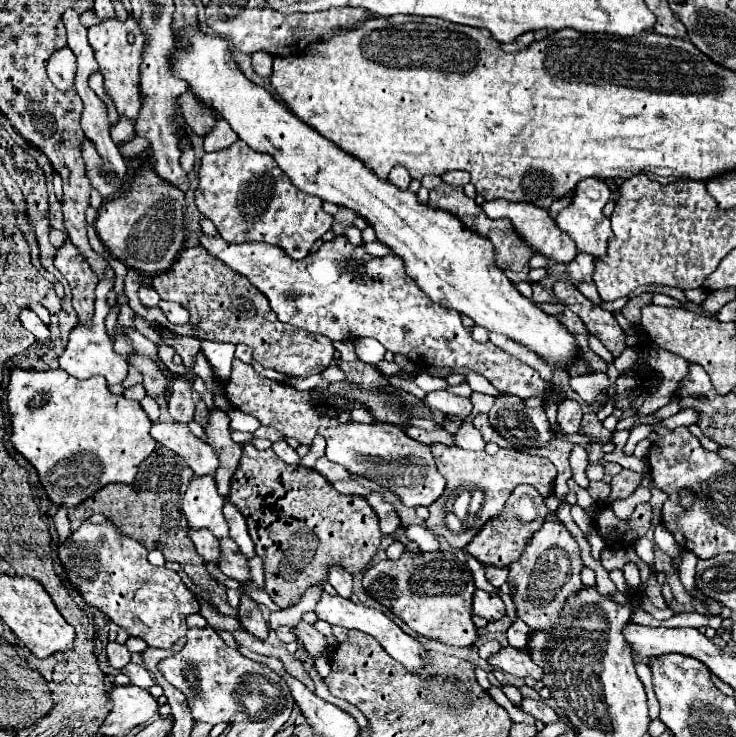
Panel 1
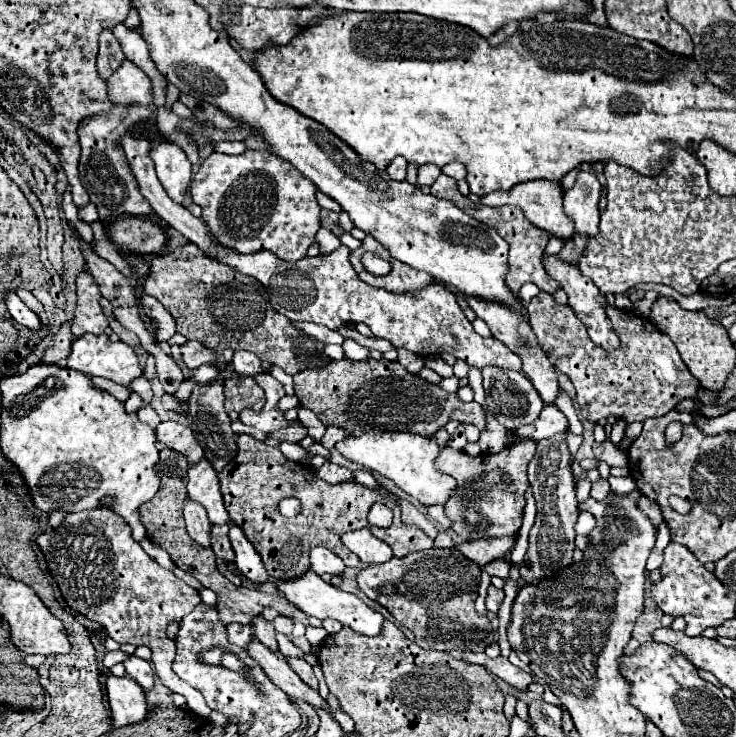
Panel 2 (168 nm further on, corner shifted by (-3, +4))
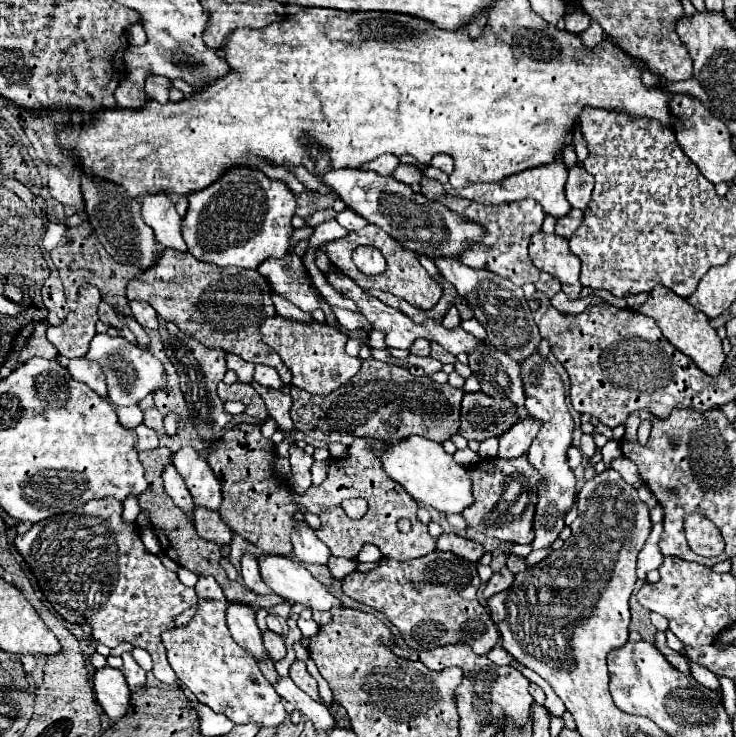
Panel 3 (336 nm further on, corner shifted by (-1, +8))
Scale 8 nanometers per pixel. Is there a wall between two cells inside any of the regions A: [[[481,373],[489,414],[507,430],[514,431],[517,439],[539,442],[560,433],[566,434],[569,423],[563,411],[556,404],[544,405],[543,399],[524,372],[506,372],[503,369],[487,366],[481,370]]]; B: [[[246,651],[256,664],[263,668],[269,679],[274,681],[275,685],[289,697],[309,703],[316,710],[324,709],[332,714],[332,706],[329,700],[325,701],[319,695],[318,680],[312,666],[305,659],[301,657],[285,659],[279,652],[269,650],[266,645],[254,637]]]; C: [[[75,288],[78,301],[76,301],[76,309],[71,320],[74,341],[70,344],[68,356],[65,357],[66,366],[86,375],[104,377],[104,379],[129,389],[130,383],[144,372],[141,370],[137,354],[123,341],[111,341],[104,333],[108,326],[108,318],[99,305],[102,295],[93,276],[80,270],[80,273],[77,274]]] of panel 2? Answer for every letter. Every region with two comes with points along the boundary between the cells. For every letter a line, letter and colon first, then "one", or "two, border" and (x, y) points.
A: two, border (546, 406), (532, 422), (523, 424), (518, 429), (513, 430)
B: two, border (286, 659), (290, 668), (302, 680), (317, 690)
C: two, border (103, 332), (100, 334), (86, 332), (74, 339)

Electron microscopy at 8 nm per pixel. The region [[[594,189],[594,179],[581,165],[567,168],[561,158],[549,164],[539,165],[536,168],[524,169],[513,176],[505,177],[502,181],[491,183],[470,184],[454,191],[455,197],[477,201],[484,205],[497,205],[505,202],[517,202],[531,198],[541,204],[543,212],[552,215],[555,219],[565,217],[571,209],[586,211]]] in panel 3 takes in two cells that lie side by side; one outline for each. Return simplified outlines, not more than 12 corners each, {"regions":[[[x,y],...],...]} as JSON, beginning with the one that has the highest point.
{"regions":[[[561,158],[455,197],[497,205],[531,198],[555,219],[571,211]],[[581,165],[568,168],[571,208],[586,211],[594,179]]]}

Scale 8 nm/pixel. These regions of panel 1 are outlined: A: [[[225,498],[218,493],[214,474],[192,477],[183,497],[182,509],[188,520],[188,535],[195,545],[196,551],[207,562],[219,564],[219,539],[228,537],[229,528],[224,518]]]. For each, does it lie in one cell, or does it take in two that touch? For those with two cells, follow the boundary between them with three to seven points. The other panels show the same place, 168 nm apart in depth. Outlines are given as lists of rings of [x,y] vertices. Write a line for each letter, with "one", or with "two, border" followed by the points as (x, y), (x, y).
A: two, border (189, 528), (207, 528), (218, 539)

